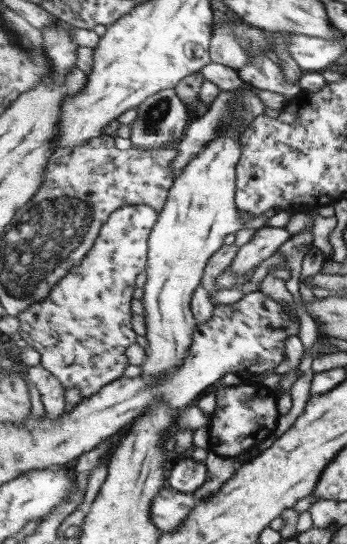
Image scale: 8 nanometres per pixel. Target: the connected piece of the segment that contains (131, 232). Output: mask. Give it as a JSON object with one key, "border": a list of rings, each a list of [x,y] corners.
{"border":[[[147,204],[124,207],[113,212],[81,264],[73,266],[73,270],[69,270],[69,274],[61,278],[61,282],[45,300],[29,306],[18,316],[21,319],[19,334],[35,350],[35,356],[40,359],[40,367],[51,372],[65,388],[79,388],[84,400],[97,395],[105,385],[125,374],[125,368],[129,364],[129,347],[137,342],[137,332],[131,326],[131,300],[135,298],[135,280],[141,272],[145,273],[147,270],[149,239],[159,220],[159,214],[157,209]]]}

